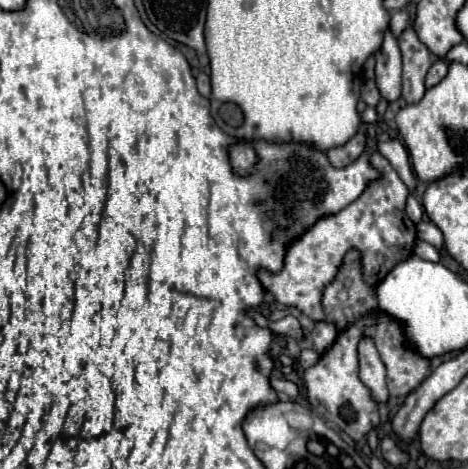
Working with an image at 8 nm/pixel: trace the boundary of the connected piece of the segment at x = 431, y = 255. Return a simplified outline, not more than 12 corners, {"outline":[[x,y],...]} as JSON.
{"outline":[[417,239],[413,252],[424,260],[439,262],[435,247]]}

